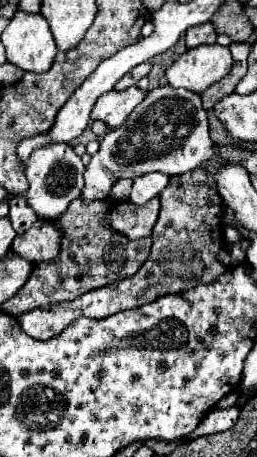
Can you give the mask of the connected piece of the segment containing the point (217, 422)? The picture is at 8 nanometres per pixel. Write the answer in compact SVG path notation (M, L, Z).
M227 407L227 409L213 409L203 421L201 425L187 437L183 437L183 441L191 441L191 439L197 439L197 437L203 437L203 435L211 435L211 433L221 433L221 431L227 431L235 425L237 417L239 417L239 407Z

